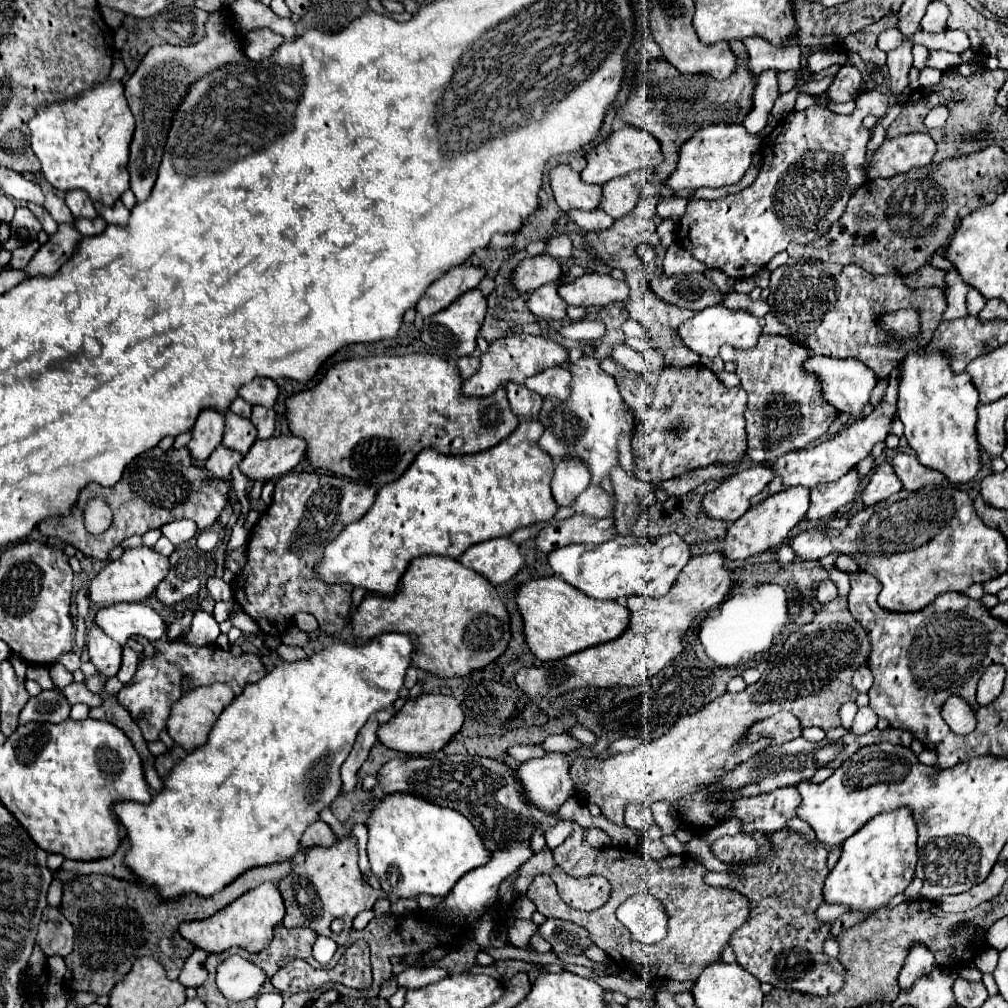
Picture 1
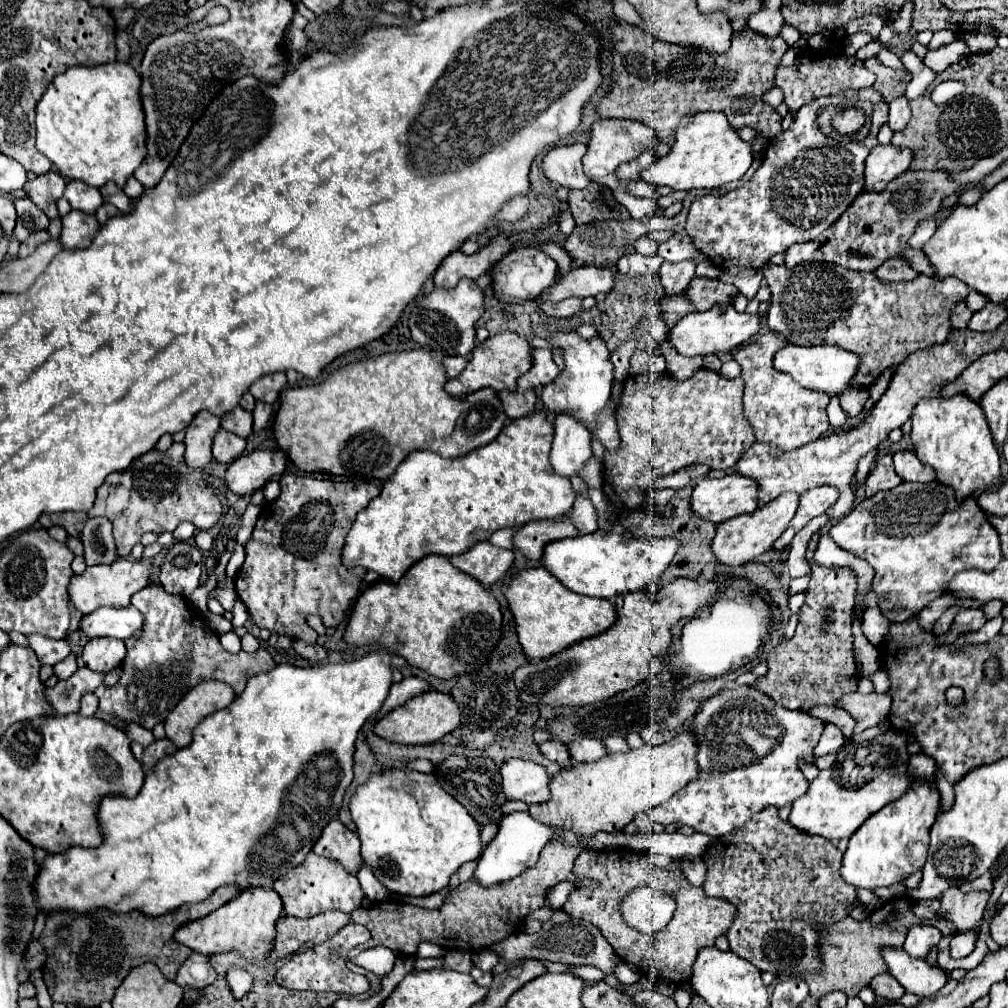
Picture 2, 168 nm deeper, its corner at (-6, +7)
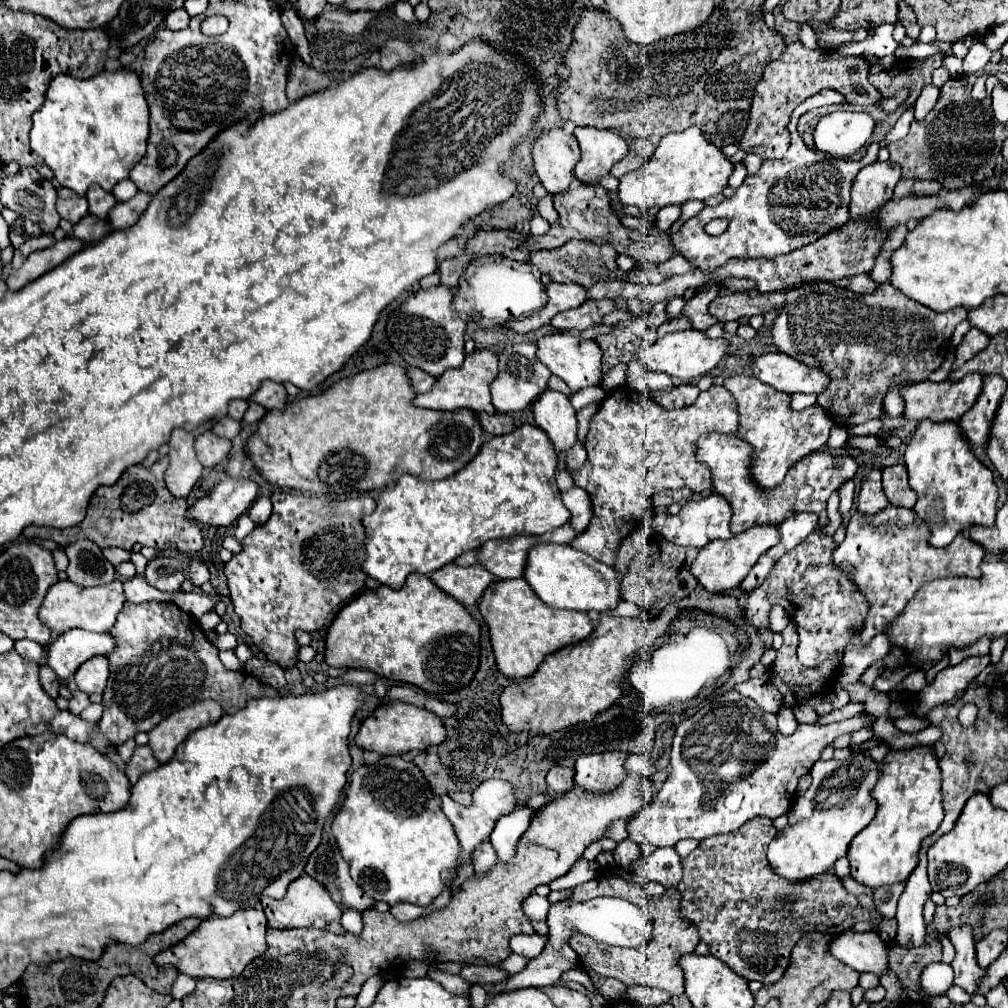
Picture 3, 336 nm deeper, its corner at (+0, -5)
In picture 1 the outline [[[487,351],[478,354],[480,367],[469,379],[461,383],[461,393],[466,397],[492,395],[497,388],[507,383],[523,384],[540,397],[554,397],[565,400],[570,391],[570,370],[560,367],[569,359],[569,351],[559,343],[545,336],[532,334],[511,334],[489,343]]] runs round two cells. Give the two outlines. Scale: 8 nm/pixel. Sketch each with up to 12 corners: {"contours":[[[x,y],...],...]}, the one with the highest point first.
{"contours":[[[511,334],[478,354],[461,383],[466,397],[492,395],[569,359],[545,336]],[[549,367],[524,386],[540,397],[565,400],[570,370]]]}

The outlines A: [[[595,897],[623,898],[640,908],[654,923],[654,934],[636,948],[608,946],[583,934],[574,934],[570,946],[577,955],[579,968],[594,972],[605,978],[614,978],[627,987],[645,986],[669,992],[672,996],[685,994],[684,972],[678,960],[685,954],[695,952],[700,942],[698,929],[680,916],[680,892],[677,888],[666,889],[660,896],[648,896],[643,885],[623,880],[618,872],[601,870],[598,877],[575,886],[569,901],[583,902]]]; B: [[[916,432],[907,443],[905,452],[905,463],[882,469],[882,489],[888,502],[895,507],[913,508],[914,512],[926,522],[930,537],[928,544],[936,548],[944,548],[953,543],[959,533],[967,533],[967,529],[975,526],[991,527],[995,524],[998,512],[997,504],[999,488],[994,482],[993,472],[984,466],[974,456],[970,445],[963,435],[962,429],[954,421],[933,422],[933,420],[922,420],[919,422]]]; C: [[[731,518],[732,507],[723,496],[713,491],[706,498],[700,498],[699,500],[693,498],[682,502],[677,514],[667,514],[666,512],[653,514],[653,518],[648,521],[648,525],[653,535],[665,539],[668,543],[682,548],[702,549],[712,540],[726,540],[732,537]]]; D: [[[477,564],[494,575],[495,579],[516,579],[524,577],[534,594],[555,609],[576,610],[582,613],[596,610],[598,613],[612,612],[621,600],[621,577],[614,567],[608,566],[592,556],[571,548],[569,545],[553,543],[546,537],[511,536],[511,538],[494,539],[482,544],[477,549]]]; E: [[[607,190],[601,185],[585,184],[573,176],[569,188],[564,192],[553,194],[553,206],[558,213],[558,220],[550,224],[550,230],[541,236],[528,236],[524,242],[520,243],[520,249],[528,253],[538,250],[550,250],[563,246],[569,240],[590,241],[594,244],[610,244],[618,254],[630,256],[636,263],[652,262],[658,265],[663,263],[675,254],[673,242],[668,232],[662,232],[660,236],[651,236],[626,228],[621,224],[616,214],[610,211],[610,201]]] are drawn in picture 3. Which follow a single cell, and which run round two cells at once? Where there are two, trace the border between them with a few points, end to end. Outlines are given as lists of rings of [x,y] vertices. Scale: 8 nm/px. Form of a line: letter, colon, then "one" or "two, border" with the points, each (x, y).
A: one
B: two, border (905, 464), (909, 487), (916, 495), (913, 507)
C: one
D: two, border (546, 539), (536, 543), (528, 550), (523, 567), (523, 576)
E: one

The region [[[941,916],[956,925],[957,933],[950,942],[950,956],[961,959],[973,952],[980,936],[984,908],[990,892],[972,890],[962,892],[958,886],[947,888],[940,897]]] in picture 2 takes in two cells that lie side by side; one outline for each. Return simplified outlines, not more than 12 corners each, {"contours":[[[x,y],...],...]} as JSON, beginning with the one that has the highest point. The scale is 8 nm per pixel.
{"contours":[[[947,888],[941,916],[957,932],[977,928],[990,892]],[[977,928],[957,932],[949,948],[952,958],[961,959],[973,952],[980,936]]]}

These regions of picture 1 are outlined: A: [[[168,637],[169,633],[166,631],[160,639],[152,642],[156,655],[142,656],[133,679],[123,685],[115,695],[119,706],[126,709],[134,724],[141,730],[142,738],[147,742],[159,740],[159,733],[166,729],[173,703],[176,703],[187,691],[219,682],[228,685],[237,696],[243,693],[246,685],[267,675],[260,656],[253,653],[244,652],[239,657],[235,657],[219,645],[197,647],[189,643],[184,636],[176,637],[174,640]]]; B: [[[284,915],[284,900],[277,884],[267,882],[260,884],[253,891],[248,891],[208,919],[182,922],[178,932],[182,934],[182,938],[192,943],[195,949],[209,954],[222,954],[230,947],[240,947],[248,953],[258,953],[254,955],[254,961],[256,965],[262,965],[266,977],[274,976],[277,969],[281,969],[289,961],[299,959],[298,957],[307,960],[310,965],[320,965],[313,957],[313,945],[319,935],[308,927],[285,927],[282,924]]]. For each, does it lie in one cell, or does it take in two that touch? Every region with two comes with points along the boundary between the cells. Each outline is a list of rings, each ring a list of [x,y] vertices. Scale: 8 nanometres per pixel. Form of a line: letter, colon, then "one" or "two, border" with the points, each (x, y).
A: one
B: two, border (281, 924), (278, 924), (273, 929), (273, 936), (269, 944), (258, 953)

